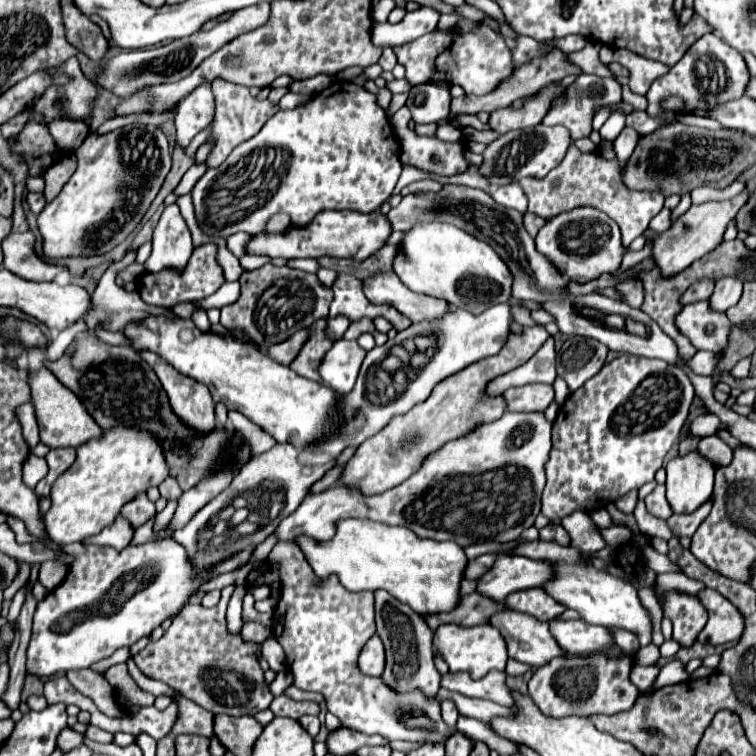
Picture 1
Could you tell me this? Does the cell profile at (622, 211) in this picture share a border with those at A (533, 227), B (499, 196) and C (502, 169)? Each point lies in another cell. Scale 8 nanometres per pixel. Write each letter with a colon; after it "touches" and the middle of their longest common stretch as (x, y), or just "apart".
A: touches (537, 214)
B: touches (524, 195)
C: touches (549, 171)

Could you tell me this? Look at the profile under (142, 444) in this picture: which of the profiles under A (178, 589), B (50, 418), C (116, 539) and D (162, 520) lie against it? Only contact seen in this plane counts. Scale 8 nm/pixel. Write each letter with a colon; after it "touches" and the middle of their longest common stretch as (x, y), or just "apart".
A: touches (73, 542)
B: touches (90, 440)
C: touches (103, 527)
D: apart

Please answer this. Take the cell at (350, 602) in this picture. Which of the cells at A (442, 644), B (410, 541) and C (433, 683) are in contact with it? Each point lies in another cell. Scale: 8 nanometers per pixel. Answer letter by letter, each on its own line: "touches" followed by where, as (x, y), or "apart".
A: apart
B: touches (330, 574)
C: touches (406, 691)

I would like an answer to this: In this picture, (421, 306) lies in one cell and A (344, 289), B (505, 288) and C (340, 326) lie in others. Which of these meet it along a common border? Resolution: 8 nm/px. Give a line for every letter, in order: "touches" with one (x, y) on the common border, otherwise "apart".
A: touches (384, 303)
B: touches (423, 292)
C: apart

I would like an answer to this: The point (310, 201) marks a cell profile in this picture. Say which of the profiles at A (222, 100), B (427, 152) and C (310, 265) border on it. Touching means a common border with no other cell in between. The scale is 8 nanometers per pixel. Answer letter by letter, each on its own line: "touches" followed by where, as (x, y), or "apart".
A: touches (245, 141)
B: touches (399, 141)
C: apart

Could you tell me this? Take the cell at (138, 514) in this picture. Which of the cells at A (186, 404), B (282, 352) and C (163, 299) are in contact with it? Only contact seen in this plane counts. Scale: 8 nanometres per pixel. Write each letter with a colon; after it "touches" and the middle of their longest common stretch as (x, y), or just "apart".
A: apart
B: apart
C: apart

